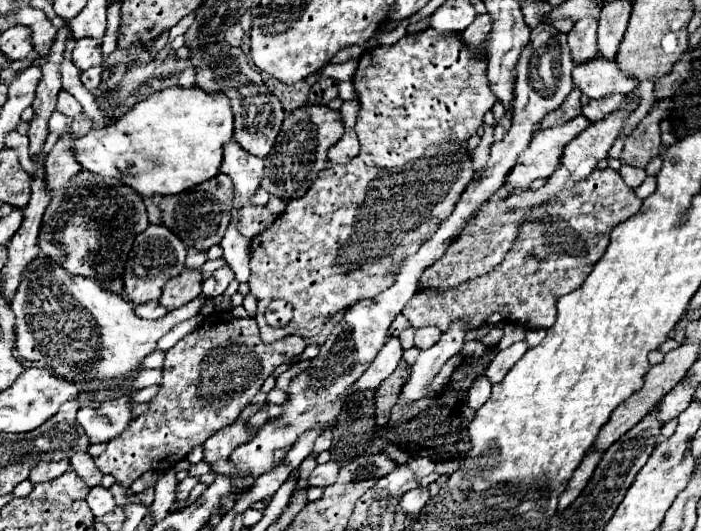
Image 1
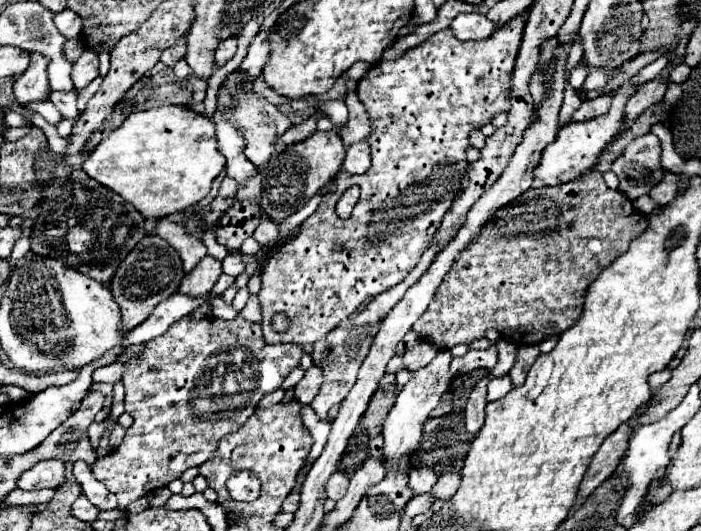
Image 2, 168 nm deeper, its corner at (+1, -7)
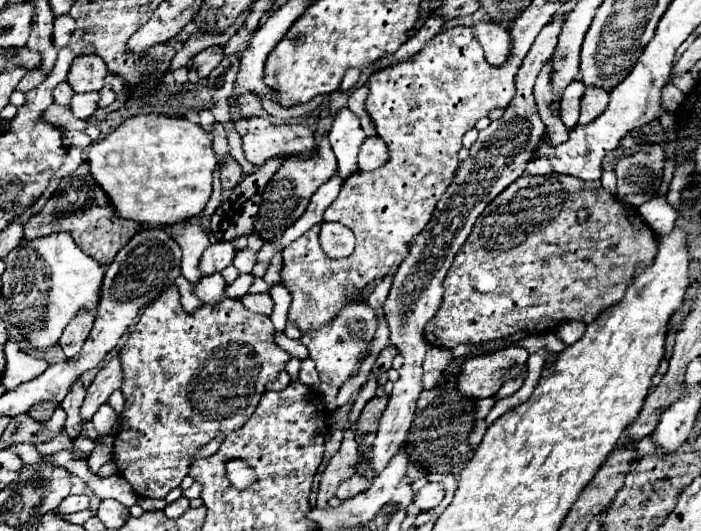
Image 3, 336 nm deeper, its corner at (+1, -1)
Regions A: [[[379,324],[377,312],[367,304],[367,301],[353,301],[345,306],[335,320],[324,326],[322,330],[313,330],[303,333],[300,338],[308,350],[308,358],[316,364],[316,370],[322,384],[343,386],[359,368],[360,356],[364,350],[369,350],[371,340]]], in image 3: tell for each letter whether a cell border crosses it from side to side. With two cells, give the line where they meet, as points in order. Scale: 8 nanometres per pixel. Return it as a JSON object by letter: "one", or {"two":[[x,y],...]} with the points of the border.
{"A":"one"}

